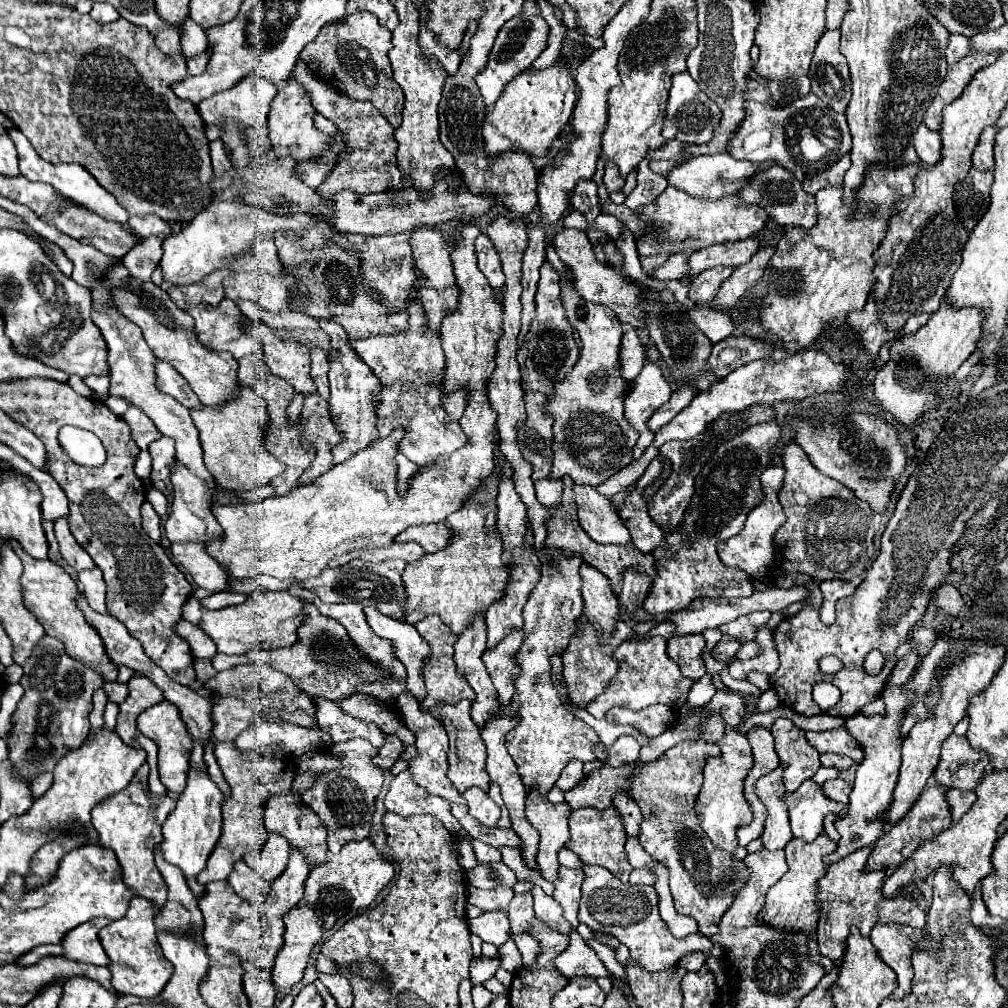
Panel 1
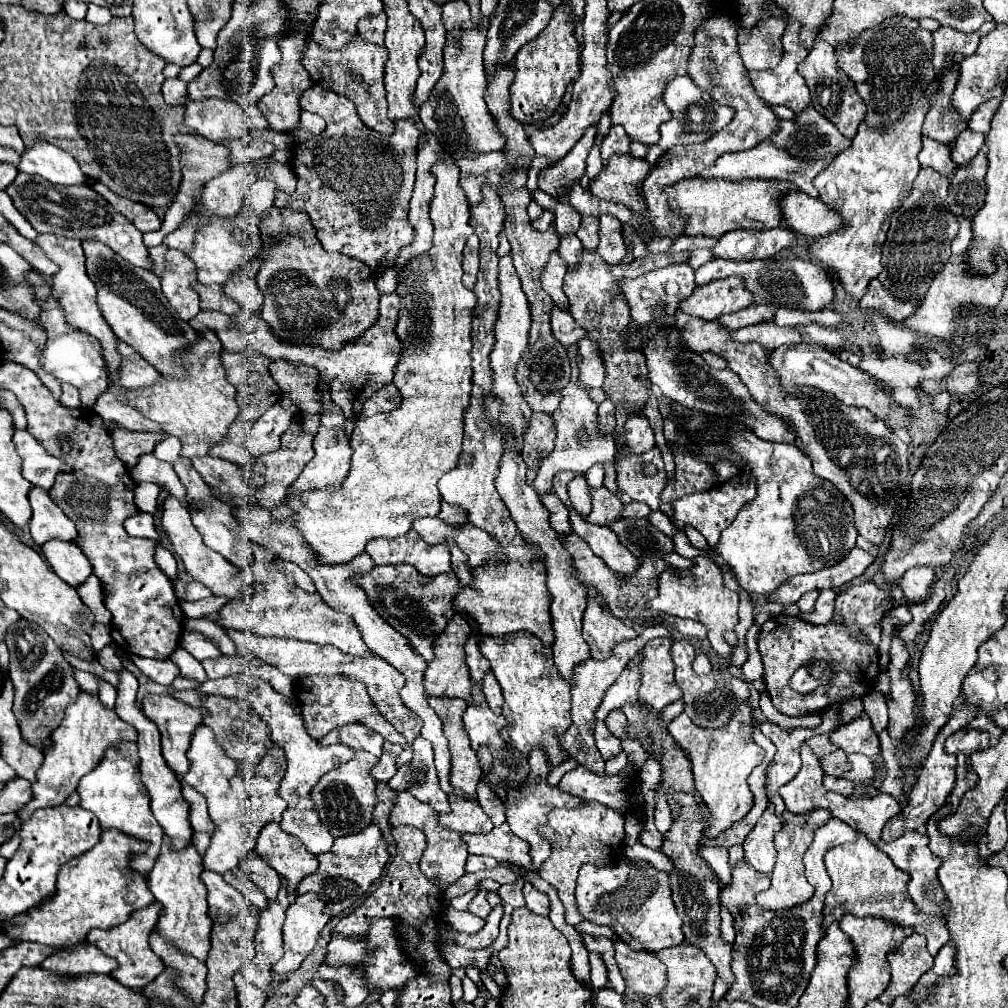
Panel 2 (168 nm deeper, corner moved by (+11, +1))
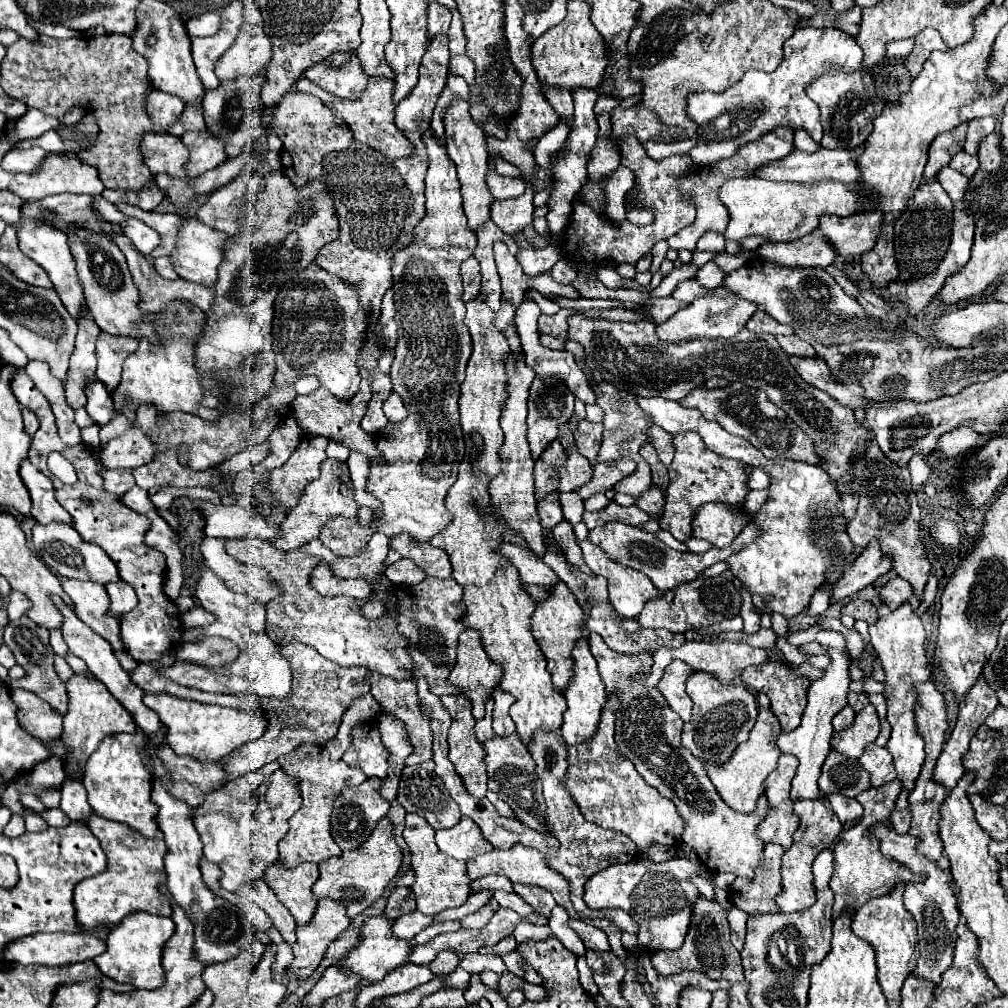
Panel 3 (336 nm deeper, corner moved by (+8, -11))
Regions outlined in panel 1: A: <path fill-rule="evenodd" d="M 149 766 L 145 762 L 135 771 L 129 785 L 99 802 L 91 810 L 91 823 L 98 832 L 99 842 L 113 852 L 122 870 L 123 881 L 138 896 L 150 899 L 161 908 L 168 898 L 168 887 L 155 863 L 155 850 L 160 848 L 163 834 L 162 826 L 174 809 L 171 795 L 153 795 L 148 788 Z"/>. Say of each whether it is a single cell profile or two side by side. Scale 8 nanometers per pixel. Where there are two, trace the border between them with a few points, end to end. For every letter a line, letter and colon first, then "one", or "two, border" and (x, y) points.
A: one

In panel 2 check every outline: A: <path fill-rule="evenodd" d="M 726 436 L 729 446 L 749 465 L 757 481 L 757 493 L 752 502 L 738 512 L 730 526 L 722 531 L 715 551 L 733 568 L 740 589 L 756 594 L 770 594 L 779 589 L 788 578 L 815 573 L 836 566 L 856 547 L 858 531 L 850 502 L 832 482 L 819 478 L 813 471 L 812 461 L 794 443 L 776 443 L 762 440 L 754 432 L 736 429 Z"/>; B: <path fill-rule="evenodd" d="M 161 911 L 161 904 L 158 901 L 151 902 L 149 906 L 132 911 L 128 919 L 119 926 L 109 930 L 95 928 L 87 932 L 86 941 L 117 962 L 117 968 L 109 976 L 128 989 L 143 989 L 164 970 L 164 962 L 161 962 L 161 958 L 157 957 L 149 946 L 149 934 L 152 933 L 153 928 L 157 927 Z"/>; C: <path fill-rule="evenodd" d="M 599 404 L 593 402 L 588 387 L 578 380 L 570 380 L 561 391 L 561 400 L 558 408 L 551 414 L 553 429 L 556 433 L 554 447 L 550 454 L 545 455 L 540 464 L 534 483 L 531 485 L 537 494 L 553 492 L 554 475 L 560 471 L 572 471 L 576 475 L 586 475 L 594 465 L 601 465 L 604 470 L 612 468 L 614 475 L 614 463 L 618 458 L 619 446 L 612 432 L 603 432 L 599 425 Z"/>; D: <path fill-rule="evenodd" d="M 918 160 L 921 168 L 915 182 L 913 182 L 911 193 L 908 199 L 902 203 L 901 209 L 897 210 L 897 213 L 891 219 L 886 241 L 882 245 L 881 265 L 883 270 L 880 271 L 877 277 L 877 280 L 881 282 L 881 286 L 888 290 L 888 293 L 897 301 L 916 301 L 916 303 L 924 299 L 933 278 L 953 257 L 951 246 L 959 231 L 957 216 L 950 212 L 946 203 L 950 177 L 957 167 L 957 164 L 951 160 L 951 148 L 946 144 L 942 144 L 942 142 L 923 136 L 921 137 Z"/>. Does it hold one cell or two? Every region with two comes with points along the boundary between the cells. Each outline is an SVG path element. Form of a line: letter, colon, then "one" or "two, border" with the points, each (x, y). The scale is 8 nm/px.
A: one
B: one
C: one
D: two, border (921, 166), (927, 165), (932, 167), (940, 174), (949, 178)

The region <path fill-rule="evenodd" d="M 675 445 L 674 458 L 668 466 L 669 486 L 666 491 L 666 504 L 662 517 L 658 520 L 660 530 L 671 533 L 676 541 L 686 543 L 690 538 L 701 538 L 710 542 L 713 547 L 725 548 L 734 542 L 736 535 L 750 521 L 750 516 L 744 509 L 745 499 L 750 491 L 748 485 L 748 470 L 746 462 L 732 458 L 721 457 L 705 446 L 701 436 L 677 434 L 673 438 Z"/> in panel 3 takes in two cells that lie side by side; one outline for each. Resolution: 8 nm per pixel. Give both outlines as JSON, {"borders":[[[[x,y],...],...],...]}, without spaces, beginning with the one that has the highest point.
{"borders":[[[[677,434],[673,438],[674,458],[668,466],[669,486],[662,517],[658,520],[660,530],[671,533],[676,541],[686,543],[693,536],[694,516],[698,508],[707,503],[720,503],[734,509],[742,509],[750,491],[746,462],[721,457],[705,446],[701,436]]],[[[707,503],[694,516],[693,536],[710,542],[713,547],[725,548],[750,521],[746,509],[734,509],[720,503]]]]}

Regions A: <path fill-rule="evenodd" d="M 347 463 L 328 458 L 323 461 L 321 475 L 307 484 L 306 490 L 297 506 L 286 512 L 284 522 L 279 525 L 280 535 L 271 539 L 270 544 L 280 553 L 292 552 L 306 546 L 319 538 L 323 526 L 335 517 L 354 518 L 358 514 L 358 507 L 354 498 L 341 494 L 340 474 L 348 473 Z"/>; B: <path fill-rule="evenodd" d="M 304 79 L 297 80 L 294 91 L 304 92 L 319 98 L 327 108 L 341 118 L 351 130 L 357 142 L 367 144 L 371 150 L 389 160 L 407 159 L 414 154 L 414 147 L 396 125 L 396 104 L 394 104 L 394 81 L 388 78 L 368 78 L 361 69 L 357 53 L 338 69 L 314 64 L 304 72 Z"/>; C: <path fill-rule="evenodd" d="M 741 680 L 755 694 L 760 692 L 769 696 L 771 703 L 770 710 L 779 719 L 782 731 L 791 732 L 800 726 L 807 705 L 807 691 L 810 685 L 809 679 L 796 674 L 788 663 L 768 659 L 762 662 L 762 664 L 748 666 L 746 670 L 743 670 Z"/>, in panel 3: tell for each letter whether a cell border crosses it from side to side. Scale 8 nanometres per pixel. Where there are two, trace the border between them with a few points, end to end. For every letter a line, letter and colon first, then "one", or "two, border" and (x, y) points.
A: one
B: two, border (368, 78), (366, 87), (355, 100), (336, 97), (308, 78), (304, 79)
C: one

